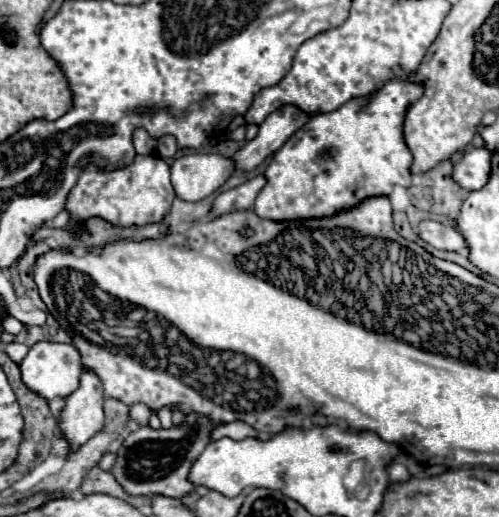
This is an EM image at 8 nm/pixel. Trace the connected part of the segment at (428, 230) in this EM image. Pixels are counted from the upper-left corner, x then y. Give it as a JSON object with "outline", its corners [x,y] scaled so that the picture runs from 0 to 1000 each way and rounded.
{"outline":[[[842,427],[838,455],[842,462],[850,462],[874,482],[894,482],[894,485],[914,485],[914,489],[926,489],[934,482],[930,458],[910,439],[878,431],[878,427]]]}

